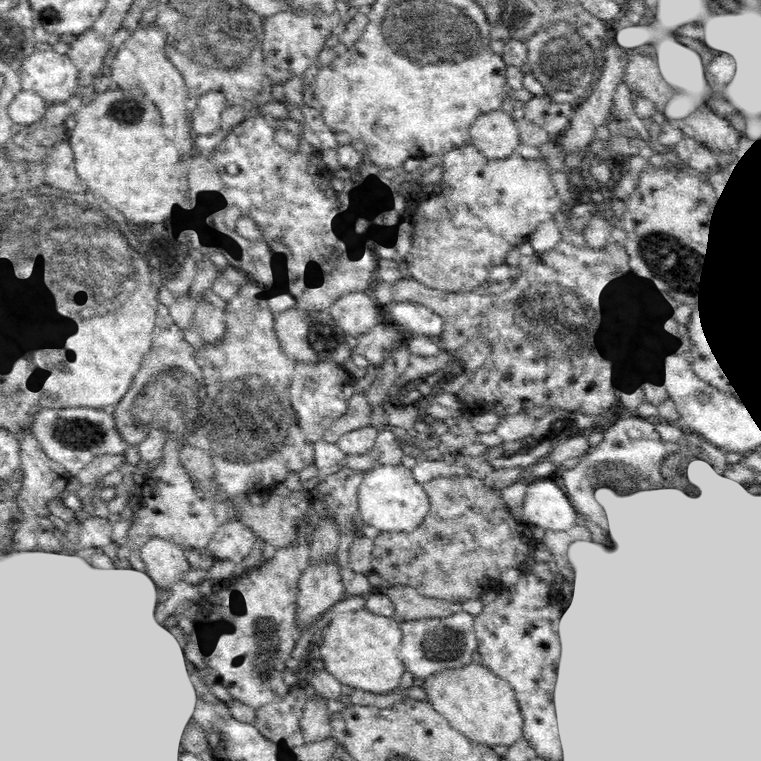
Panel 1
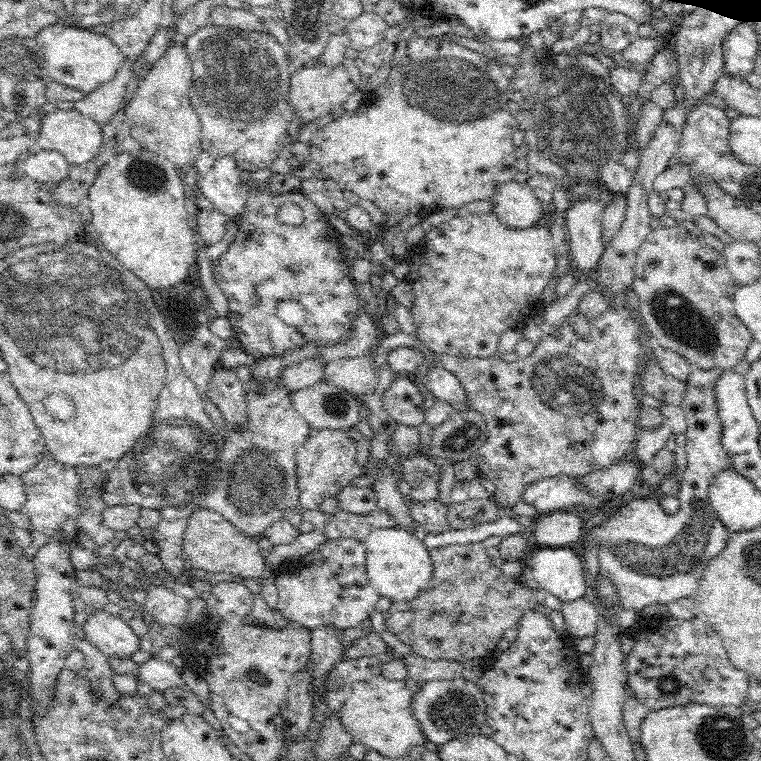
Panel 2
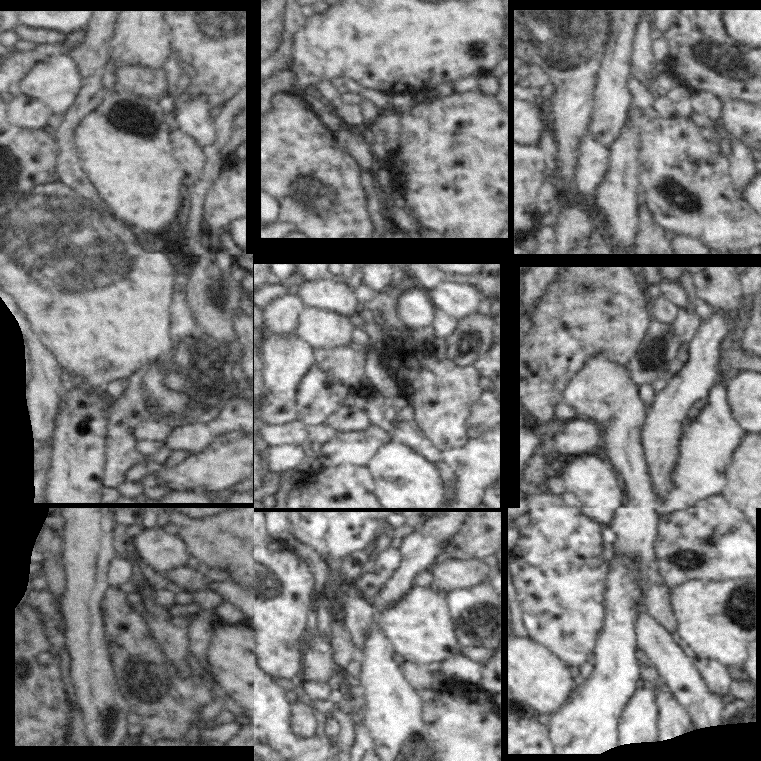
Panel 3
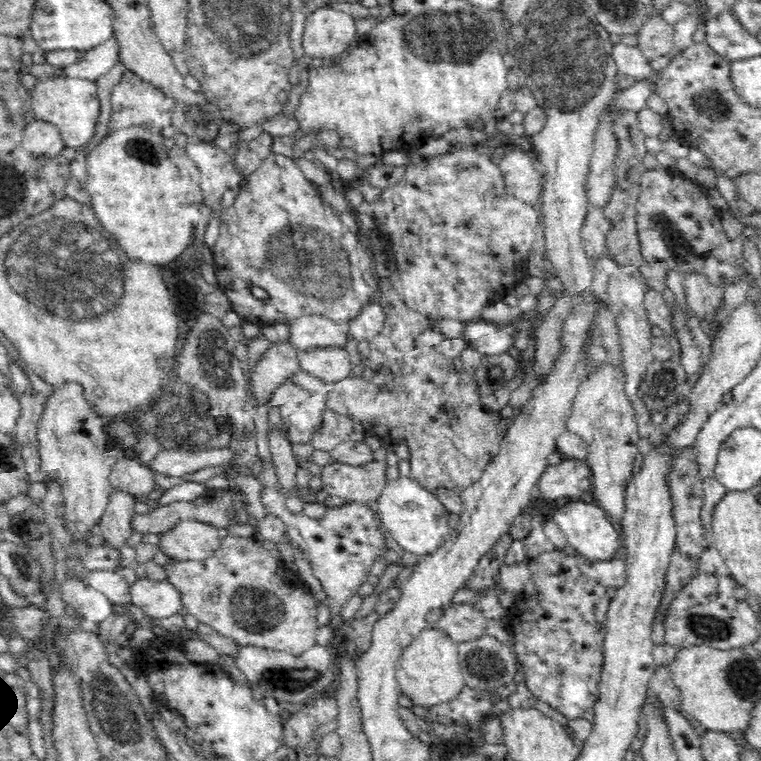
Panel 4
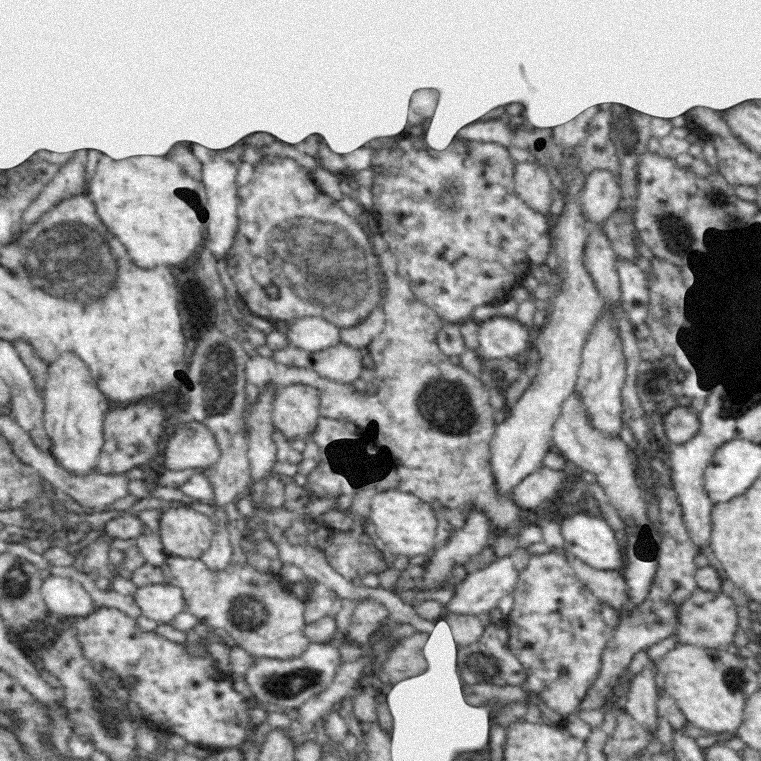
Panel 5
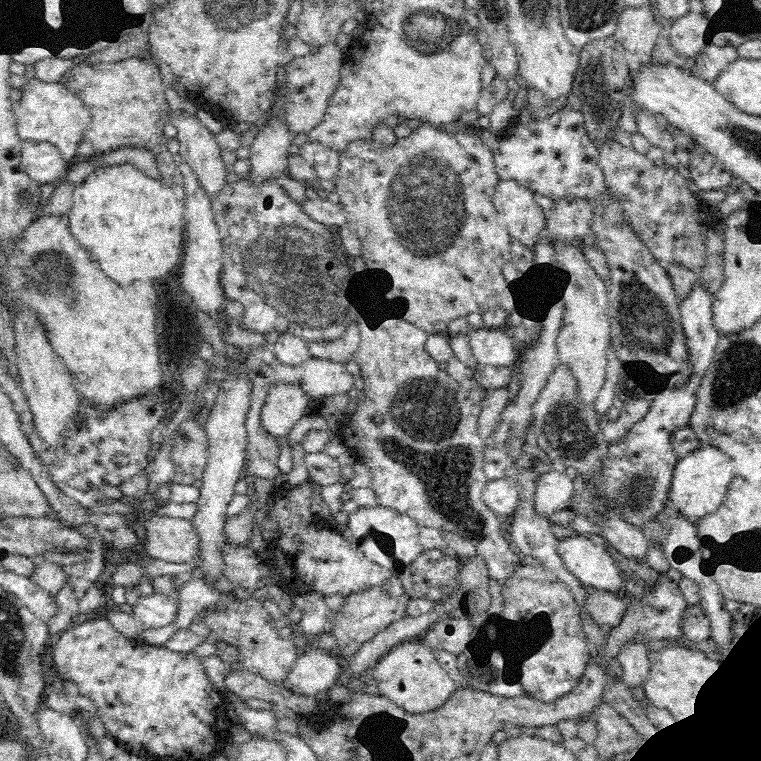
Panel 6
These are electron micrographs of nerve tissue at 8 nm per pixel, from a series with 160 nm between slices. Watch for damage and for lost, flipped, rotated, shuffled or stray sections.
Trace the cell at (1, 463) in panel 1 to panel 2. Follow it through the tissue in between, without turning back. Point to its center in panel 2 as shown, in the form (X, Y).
(9, 492)

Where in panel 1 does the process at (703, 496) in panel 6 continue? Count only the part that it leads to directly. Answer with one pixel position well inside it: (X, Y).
(721, 418)

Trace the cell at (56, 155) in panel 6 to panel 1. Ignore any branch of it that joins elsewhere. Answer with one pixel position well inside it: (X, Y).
(28, 108)

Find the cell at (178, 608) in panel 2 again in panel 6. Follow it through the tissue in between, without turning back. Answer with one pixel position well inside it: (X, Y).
(174, 540)

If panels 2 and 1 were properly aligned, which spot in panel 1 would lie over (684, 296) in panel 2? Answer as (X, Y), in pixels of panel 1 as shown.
(672, 227)

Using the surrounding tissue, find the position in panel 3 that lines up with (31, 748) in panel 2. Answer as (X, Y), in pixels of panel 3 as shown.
(80, 665)

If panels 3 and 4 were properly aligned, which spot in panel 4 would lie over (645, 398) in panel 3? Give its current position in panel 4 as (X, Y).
(639, 442)

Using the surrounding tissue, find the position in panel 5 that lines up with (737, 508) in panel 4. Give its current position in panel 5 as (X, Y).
(729, 511)

